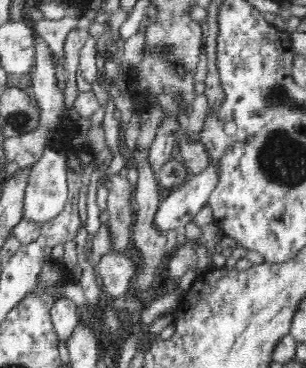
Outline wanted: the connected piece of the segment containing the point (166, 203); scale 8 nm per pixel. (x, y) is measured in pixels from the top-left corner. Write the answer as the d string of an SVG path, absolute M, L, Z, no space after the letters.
M208 165L185 183L171 192L158 205L154 217L154 226L165 233L170 229L183 230L187 223L209 203L209 195L218 183L218 166Z

